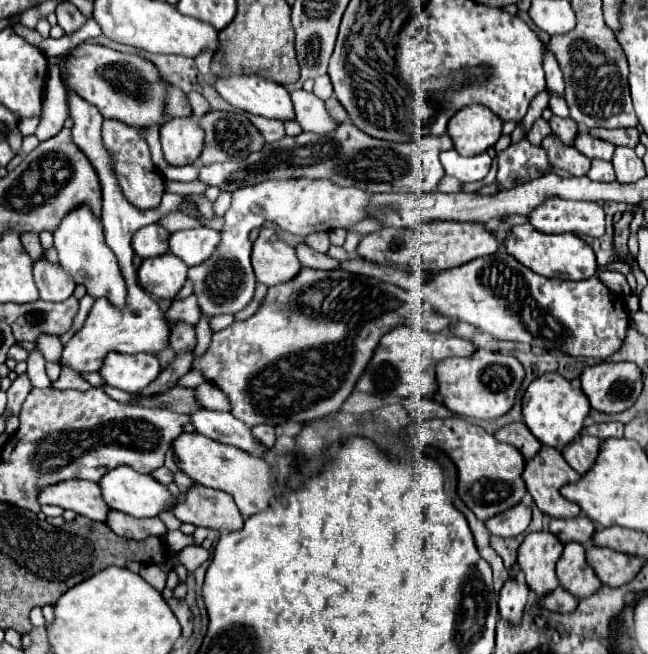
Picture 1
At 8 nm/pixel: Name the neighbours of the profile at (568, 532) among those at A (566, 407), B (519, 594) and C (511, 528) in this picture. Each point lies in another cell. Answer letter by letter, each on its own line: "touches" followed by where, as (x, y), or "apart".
A: apart
B: apart
C: apart

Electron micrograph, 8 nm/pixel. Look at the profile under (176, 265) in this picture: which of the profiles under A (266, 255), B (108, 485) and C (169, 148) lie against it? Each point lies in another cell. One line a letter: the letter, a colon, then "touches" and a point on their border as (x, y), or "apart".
A: apart
B: apart
C: apart

